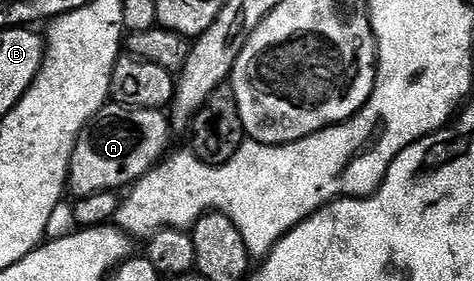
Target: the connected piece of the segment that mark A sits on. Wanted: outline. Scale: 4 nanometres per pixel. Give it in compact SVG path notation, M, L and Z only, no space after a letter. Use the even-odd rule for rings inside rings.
M115 103L105 105L76 141L68 168L68 189L76 192L77 198L89 197L102 191L123 190L146 176L169 152L172 129L168 126L168 115L159 109L131 109Z

